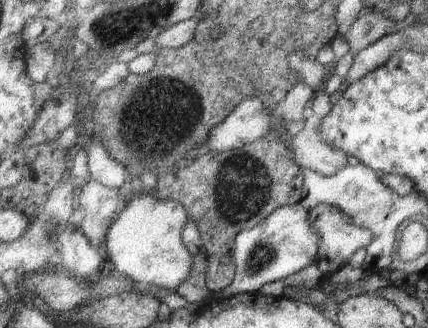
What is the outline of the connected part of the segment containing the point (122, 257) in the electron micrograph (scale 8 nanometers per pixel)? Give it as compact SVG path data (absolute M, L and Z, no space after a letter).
M147 190L129 198L121 218L109 231L104 253L116 266L116 273L143 285L176 292L191 279L195 255L183 243L183 229L190 220L187 209L176 200L159 200Z

